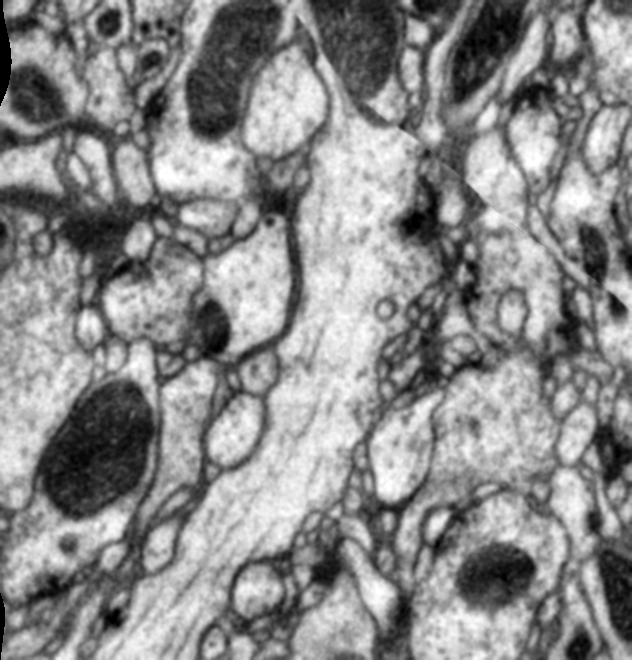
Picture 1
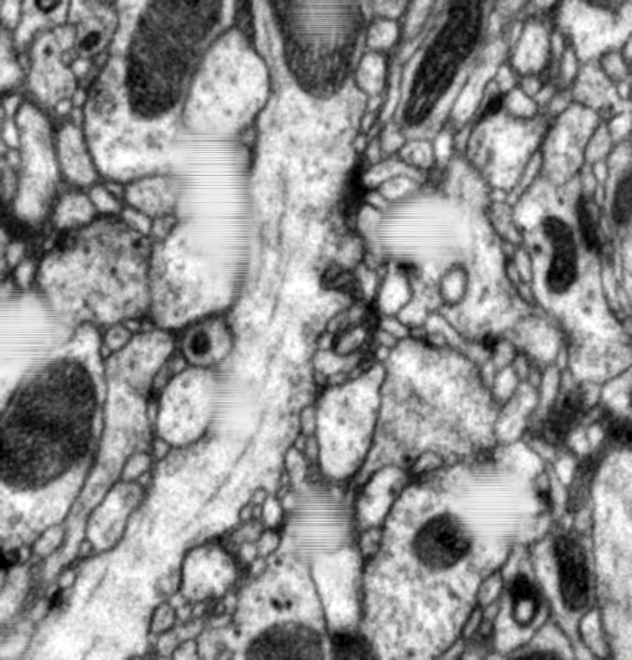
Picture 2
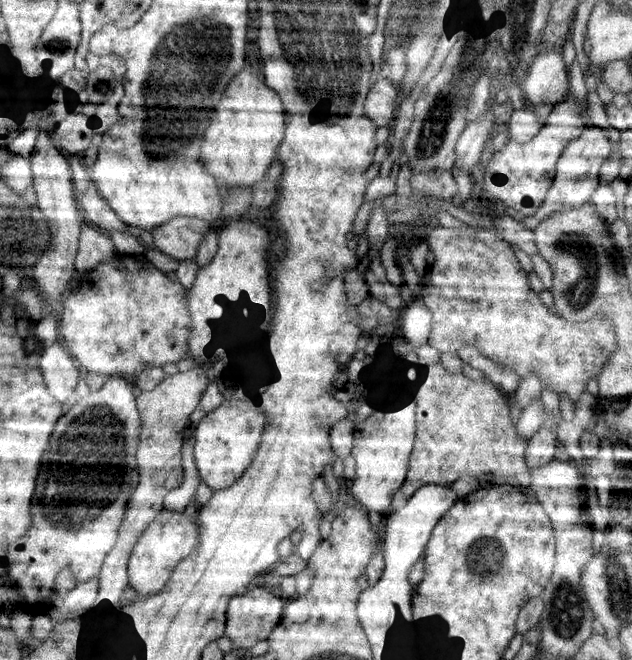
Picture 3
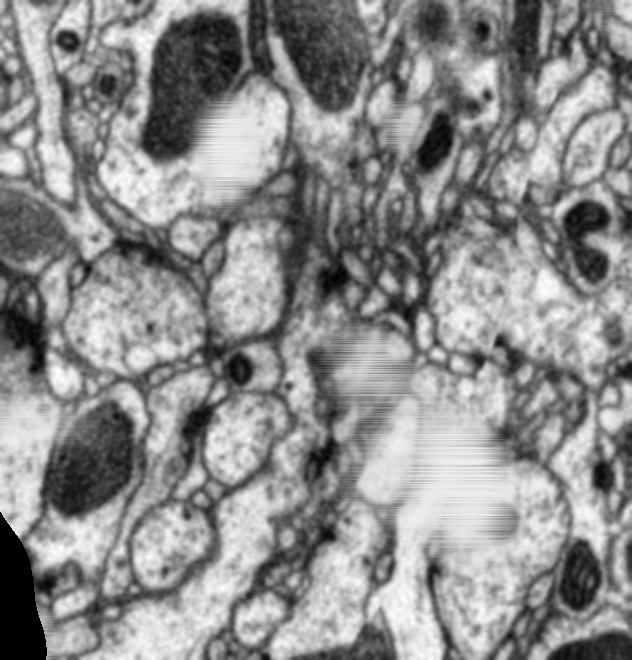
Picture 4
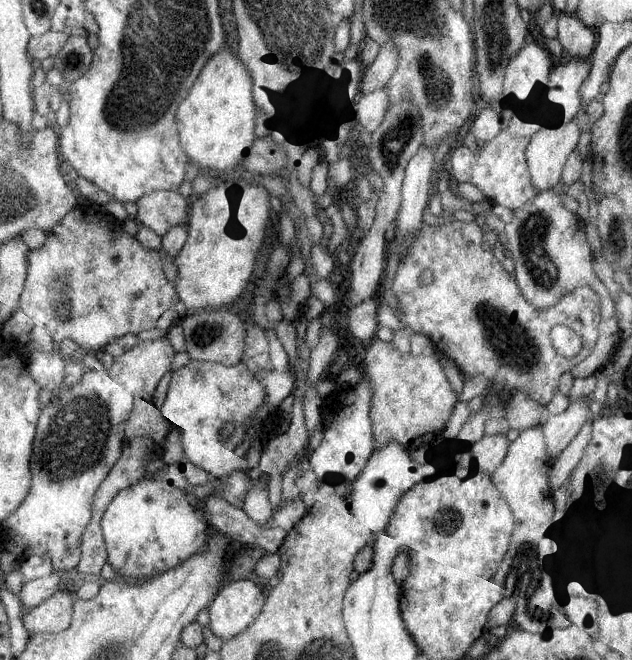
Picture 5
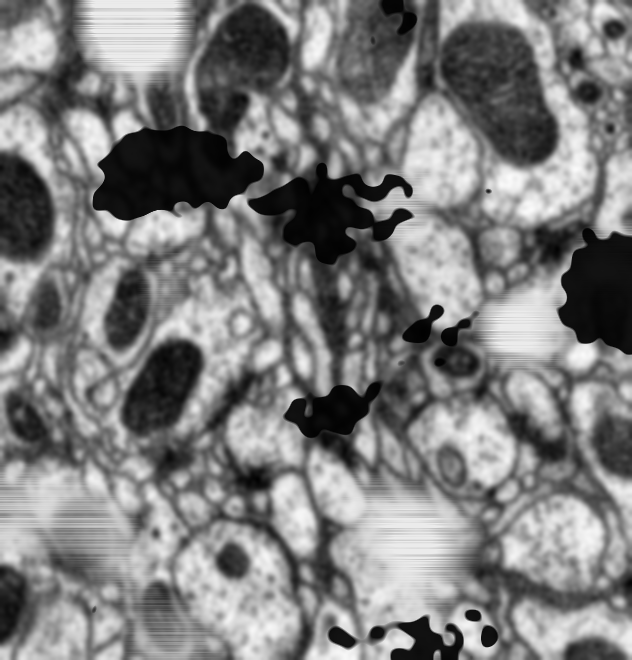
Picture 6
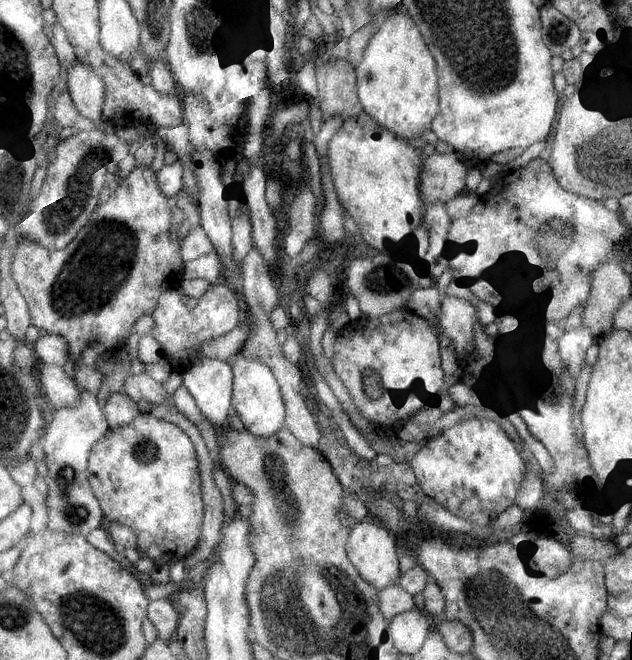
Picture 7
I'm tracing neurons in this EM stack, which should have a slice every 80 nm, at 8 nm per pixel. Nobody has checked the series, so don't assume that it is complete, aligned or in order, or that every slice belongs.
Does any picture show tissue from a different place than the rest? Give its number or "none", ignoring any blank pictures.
none

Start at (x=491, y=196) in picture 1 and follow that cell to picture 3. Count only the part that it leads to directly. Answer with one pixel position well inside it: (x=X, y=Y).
(x=480, y=297)

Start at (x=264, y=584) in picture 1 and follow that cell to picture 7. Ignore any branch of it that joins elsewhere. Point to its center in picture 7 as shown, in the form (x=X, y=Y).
(x=372, y=551)

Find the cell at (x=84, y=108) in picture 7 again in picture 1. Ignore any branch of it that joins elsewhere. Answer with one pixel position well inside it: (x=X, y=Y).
(x=601, y=148)

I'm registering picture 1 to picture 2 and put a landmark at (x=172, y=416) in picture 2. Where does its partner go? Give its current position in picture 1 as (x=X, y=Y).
(x=226, y=440)

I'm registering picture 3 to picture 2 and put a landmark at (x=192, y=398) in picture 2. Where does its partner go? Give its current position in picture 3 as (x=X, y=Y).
(x=226, y=434)

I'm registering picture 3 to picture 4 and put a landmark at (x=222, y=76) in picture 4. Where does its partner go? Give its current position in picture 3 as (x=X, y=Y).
(x=215, y=82)

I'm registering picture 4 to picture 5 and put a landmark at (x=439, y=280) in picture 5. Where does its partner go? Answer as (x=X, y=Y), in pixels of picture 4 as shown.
(x=479, y=302)

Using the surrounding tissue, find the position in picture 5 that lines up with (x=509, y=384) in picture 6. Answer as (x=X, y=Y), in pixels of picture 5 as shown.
(x=163, y=355)

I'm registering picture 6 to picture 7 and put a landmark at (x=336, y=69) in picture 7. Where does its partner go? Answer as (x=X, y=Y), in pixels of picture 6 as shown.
(x=377, y=158)

